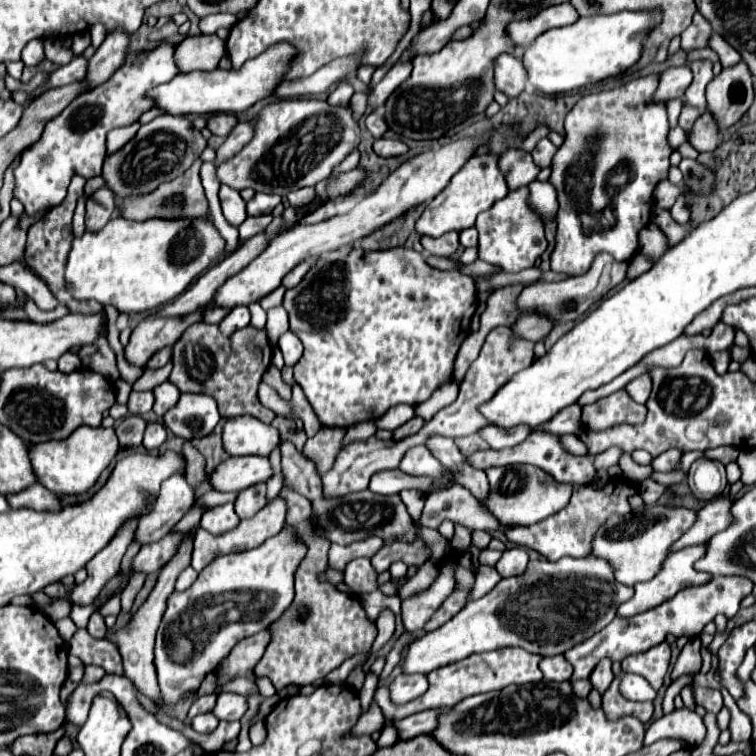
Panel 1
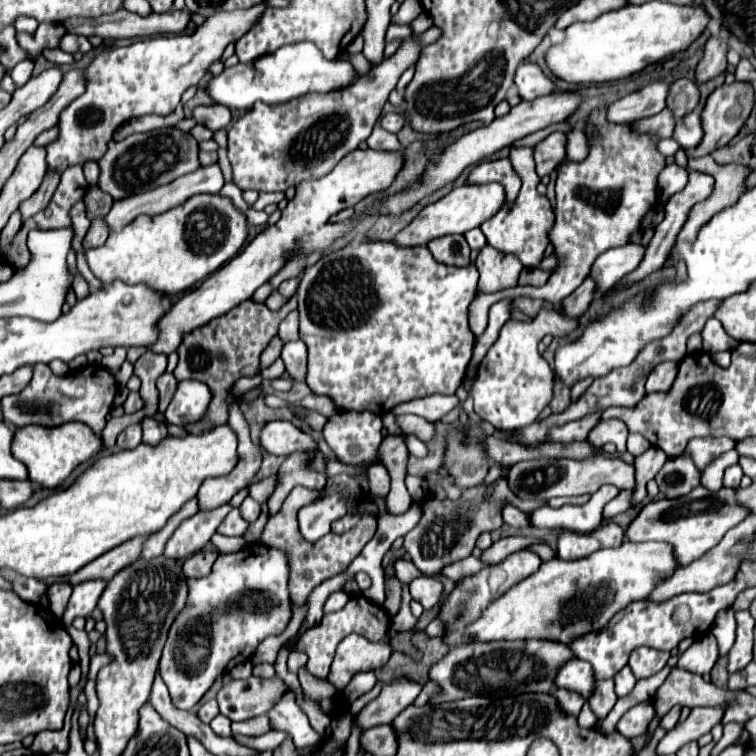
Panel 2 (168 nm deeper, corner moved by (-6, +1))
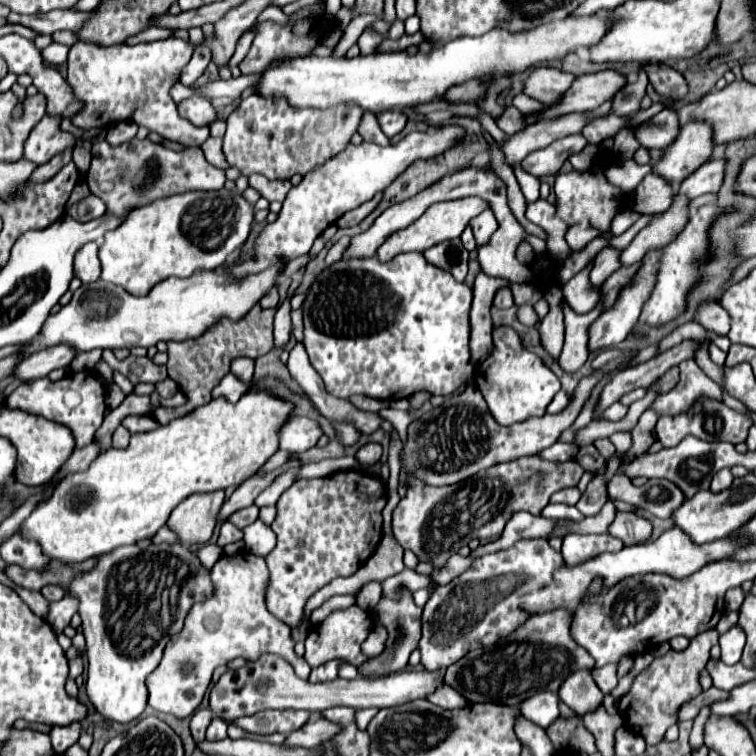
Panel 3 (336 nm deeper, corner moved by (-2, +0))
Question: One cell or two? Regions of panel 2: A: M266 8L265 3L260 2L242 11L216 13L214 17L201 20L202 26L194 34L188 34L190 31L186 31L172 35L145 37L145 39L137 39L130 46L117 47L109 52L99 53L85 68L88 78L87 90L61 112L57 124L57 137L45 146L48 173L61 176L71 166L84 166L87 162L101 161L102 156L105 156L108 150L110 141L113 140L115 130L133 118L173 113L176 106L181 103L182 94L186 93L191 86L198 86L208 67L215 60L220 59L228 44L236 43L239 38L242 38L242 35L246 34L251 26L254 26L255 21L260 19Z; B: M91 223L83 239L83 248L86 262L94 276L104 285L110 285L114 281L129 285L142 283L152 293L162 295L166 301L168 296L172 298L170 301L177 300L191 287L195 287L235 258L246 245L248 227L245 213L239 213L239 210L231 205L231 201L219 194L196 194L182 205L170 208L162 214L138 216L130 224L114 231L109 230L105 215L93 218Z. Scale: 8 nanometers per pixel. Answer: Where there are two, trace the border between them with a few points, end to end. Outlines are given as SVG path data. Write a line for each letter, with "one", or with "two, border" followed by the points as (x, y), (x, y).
A: one
B: two, border (111, 231), (104, 243), (85, 249)

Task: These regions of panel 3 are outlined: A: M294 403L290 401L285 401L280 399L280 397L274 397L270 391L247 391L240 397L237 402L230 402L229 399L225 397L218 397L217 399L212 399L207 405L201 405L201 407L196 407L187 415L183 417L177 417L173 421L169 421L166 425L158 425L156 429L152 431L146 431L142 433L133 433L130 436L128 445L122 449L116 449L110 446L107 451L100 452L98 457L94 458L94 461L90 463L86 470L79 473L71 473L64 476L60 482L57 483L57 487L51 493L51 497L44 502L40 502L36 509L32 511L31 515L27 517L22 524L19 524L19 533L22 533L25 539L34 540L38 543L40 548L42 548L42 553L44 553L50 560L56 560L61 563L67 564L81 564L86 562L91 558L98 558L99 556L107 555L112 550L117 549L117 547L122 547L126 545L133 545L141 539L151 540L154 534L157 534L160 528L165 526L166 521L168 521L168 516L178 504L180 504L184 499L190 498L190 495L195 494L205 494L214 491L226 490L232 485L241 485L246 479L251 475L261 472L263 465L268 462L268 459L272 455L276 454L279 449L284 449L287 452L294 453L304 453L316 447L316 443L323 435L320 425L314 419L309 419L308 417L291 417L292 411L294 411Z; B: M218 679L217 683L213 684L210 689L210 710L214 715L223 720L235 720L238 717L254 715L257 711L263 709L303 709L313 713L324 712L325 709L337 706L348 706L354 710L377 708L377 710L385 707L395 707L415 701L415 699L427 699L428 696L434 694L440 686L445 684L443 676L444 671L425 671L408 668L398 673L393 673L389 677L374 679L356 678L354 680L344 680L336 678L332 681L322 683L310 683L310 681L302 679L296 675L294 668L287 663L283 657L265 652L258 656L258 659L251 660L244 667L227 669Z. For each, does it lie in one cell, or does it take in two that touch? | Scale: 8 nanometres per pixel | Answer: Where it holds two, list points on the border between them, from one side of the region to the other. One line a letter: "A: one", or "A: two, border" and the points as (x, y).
A: two, border (291, 417), (278, 432), (279, 448)
B: one

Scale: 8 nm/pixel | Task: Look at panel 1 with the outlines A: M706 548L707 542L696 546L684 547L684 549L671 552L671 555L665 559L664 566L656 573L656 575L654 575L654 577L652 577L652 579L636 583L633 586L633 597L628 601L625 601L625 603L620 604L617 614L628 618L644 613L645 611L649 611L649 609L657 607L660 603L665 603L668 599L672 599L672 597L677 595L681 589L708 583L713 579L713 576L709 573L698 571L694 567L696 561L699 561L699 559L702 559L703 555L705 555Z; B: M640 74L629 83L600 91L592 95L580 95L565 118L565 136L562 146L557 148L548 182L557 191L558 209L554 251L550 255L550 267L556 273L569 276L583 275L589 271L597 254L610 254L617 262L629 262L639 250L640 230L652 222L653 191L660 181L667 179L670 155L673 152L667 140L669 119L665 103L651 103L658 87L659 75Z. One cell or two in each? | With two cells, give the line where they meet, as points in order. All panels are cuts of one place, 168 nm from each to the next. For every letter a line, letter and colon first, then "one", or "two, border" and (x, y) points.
A: one
B: one

